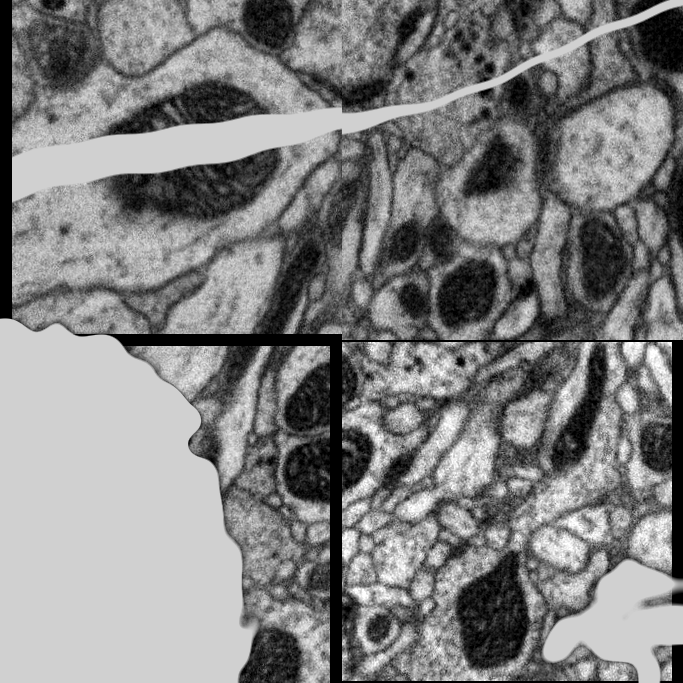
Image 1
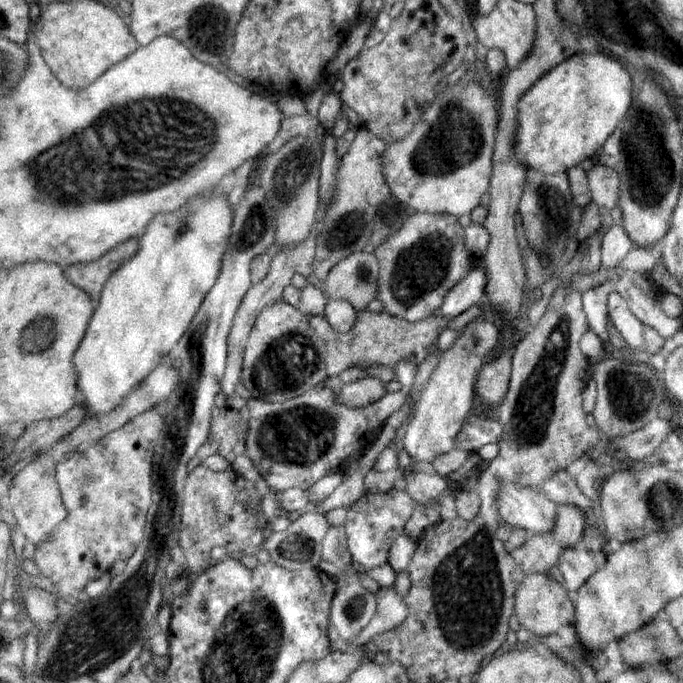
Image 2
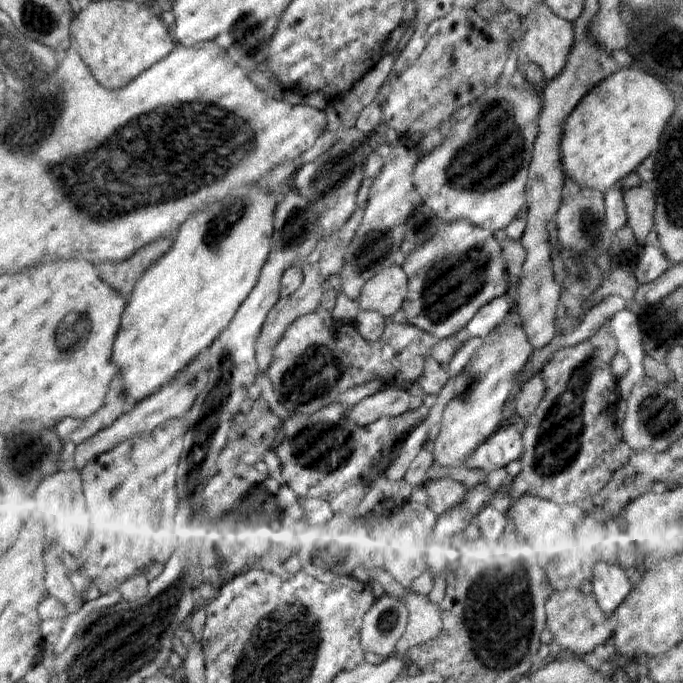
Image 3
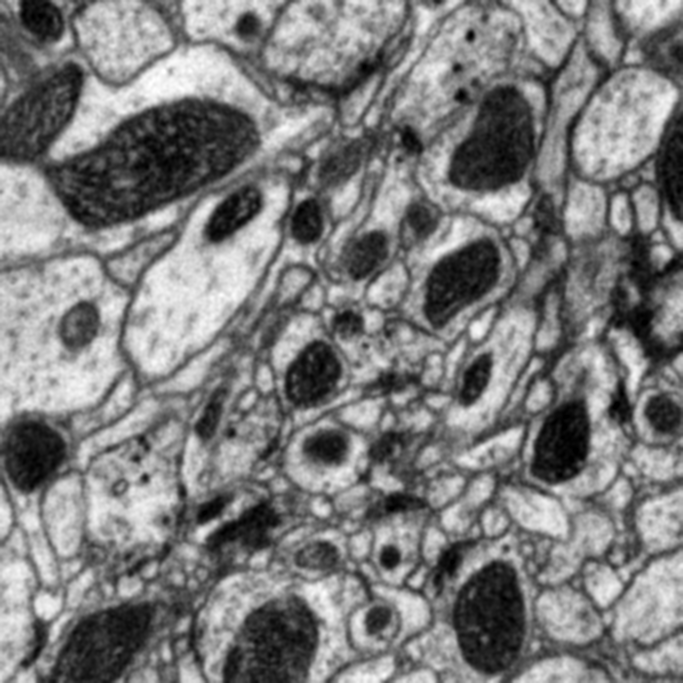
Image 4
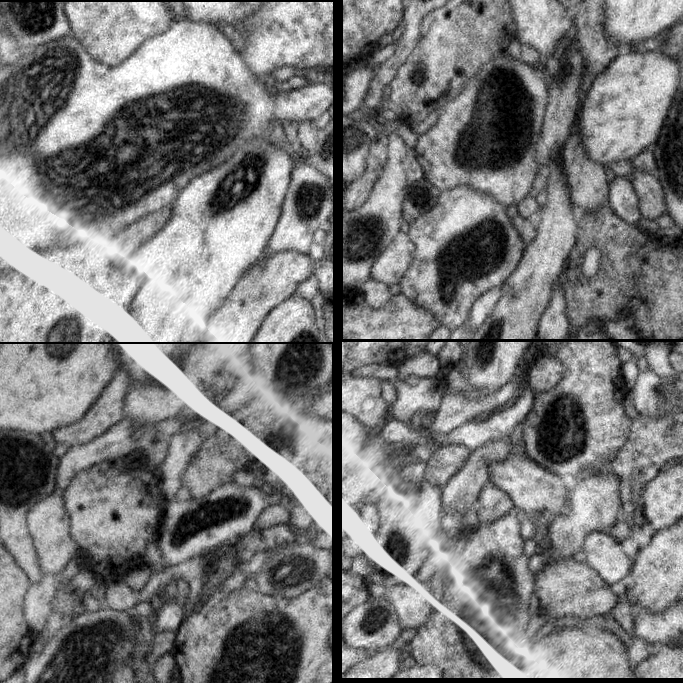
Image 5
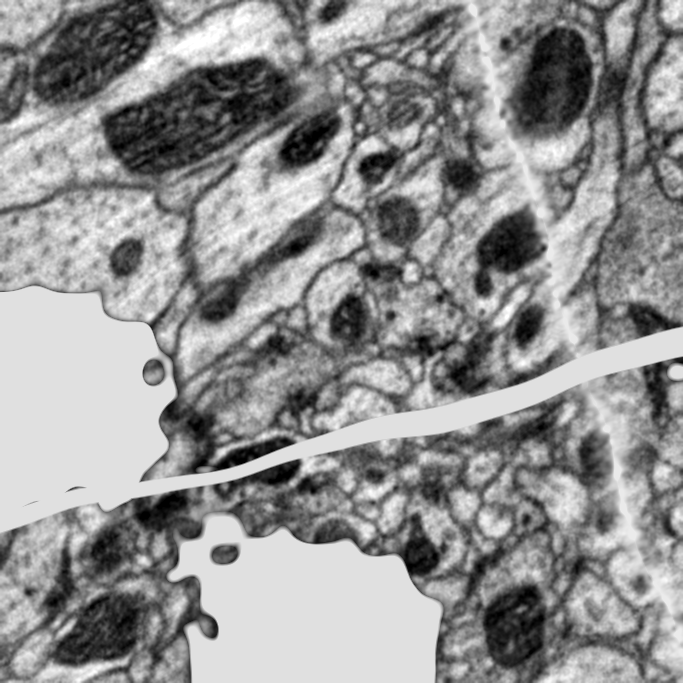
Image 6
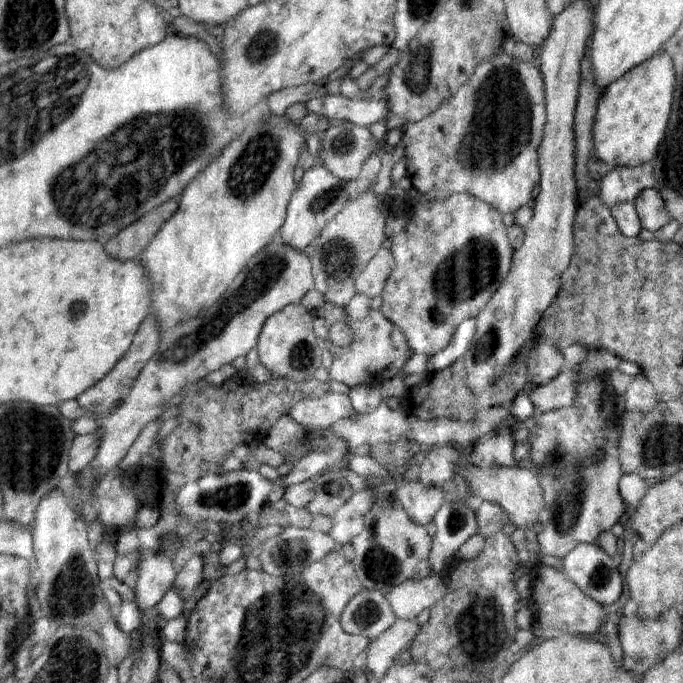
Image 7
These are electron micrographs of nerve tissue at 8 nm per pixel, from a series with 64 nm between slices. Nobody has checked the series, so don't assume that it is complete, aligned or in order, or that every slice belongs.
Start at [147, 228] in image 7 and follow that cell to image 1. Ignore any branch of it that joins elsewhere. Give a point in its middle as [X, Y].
[155, 307]

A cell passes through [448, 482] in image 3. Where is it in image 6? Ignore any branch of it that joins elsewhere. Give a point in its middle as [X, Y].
[480, 469]

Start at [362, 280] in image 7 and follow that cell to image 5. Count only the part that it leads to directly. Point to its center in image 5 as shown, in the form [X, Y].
[392, 267]

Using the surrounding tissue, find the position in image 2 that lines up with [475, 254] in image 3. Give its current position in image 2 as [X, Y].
[439, 237]

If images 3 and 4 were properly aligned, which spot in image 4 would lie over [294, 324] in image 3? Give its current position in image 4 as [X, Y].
[300, 324]

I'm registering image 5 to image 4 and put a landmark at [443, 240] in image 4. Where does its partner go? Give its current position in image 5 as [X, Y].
[451, 220]

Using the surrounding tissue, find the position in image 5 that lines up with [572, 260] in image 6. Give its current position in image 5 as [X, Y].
[539, 283]

